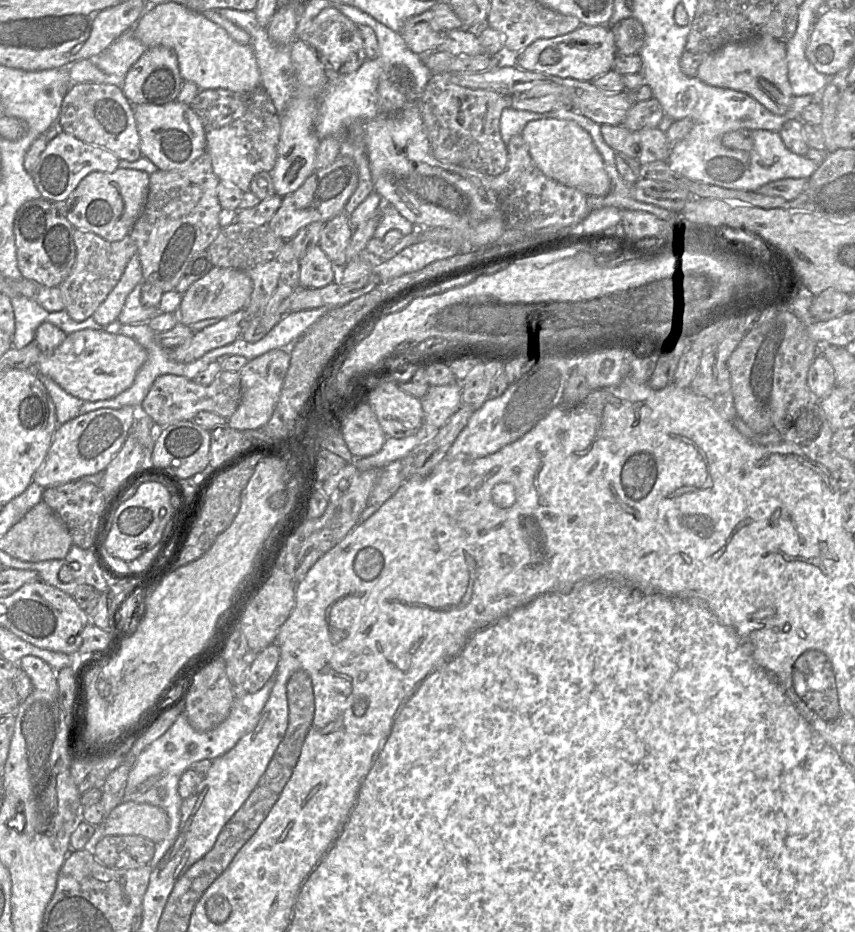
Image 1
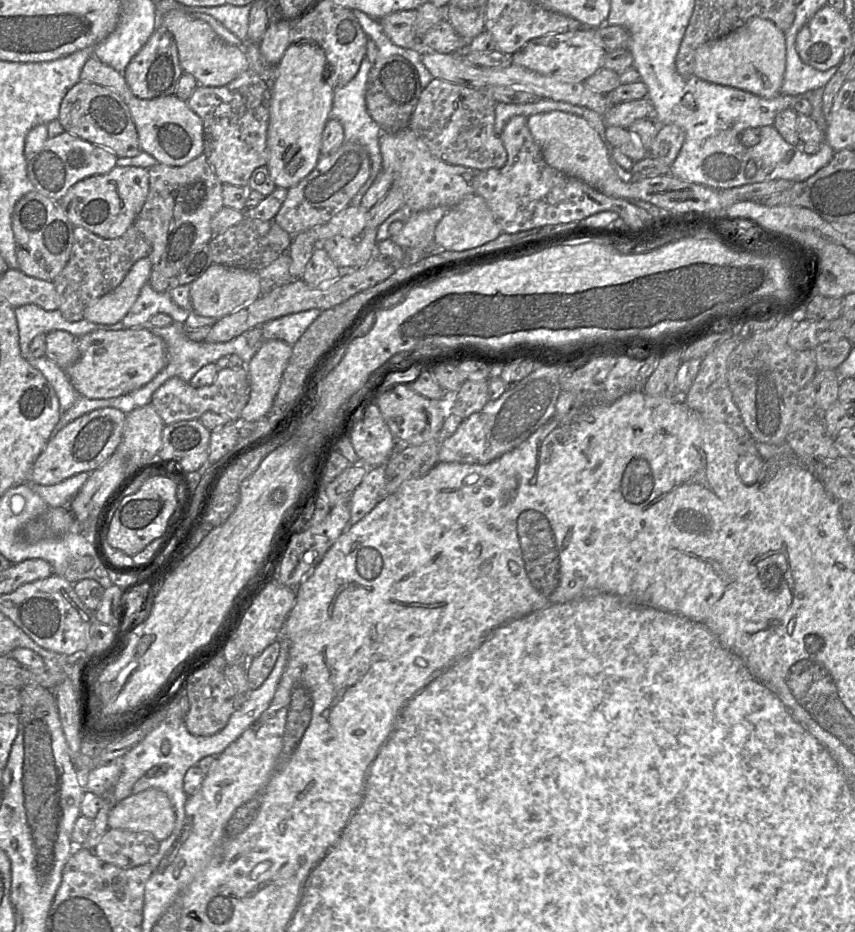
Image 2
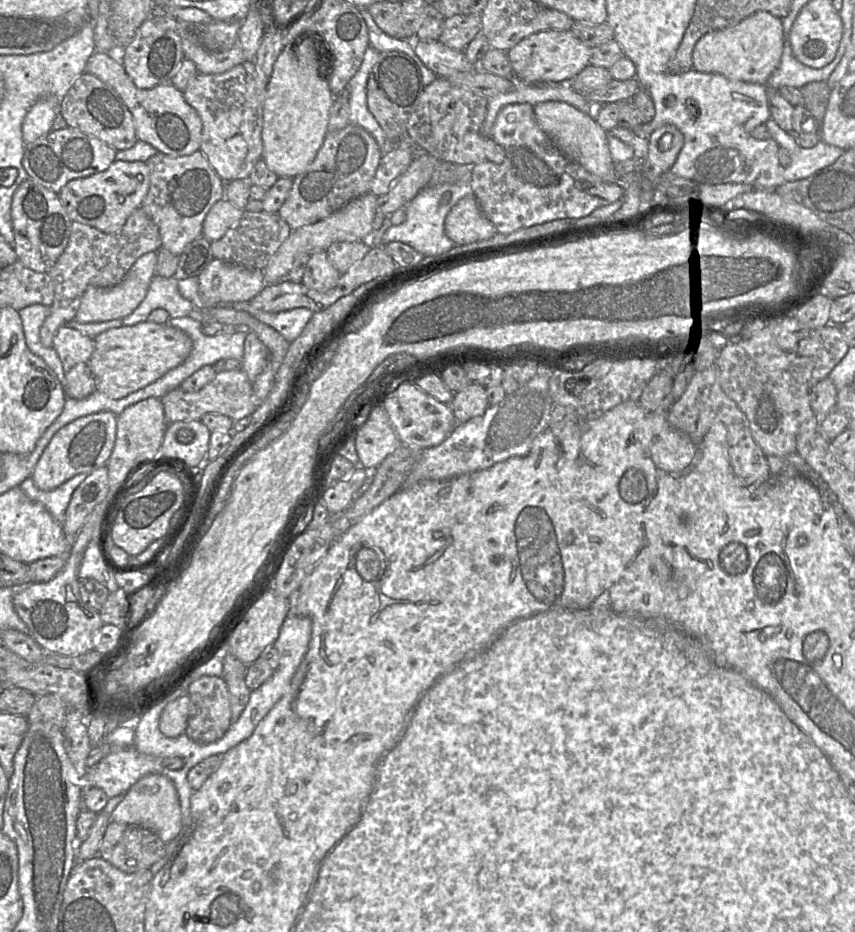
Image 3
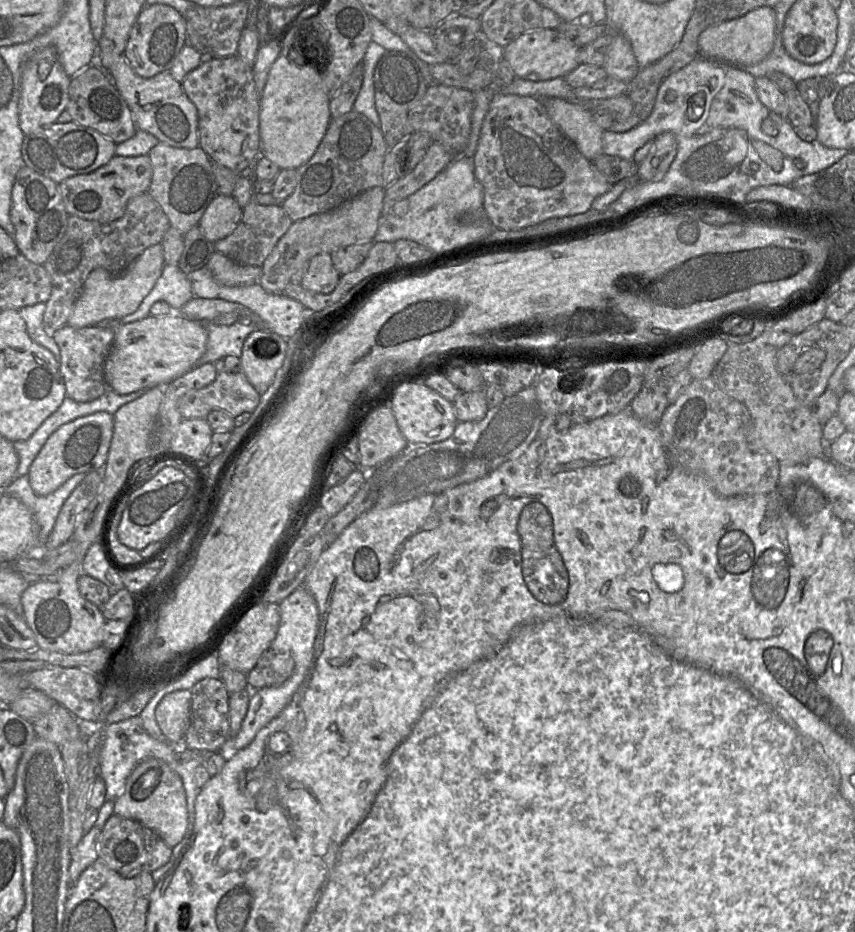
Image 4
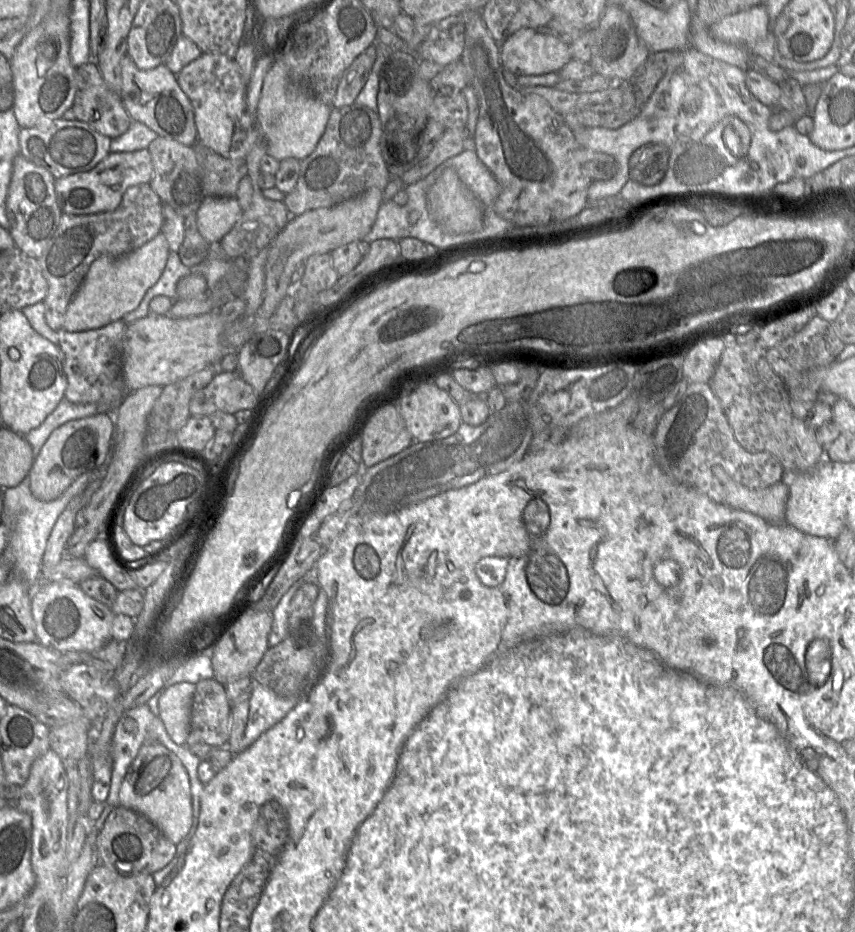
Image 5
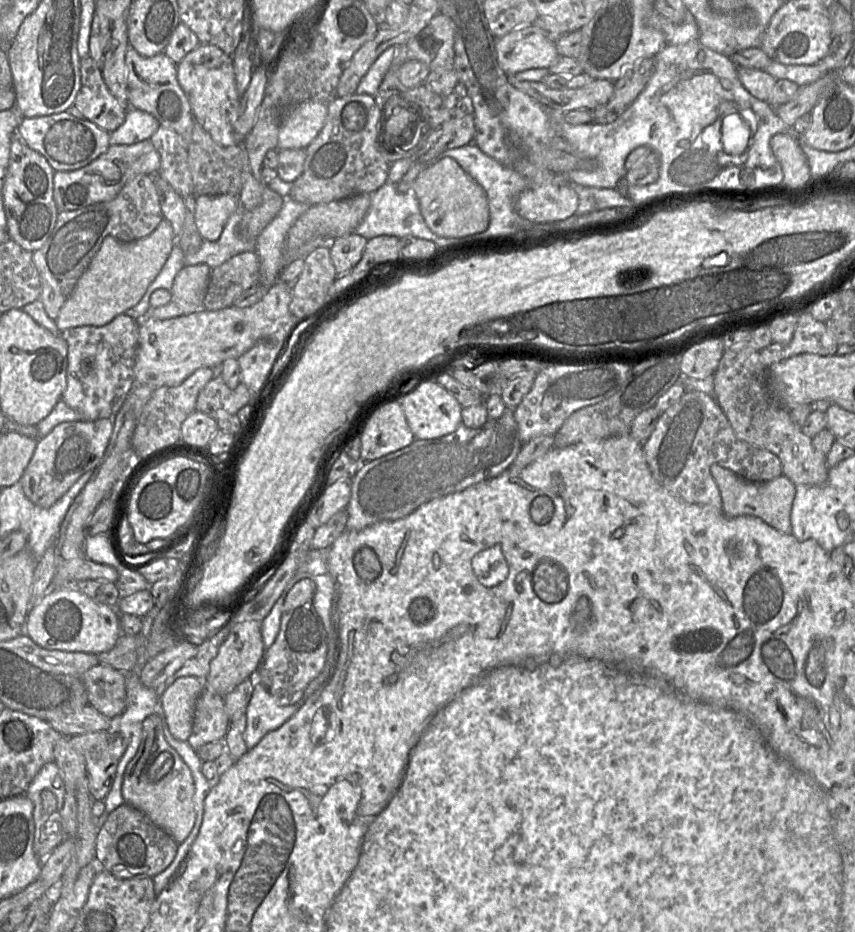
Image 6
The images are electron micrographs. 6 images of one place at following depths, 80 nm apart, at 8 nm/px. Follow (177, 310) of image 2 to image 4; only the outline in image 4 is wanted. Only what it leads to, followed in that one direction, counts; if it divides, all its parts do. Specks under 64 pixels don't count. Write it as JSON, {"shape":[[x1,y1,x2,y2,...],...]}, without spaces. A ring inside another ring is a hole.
{"shape":[[165,264,153,289,144,298,138,309,120,319,121,324,129,324,150,315,151,306,157,301,165,301,175,311,180,310,194,296,187,274,178,265]]}

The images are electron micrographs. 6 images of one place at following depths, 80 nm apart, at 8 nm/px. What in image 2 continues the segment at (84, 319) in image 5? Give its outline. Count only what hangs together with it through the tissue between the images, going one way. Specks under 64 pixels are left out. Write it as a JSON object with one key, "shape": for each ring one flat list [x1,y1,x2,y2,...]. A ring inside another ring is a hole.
{"shape":[[148,257,136,261,122,282,112,291,97,299,84,311,84,319,96,324,112,325,123,319,137,300,141,288,148,283,153,266]]}

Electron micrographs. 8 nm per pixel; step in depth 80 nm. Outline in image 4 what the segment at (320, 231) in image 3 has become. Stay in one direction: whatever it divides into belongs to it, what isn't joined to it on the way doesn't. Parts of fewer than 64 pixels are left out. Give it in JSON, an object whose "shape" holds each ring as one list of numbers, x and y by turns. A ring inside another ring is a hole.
{"shape":[[373,187,343,202,336,208,291,223,286,233,264,260,260,285,269,293,282,293,291,276,311,257,334,249,373,240,383,214,385,188]]}

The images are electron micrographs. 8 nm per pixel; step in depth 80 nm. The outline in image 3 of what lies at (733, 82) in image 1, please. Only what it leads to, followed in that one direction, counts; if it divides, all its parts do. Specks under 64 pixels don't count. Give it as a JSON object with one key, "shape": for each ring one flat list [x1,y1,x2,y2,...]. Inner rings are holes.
{"shape":[[757,11,734,26,703,35,693,50,693,69,718,73,730,80,766,84,779,66,784,46,782,19]]}

